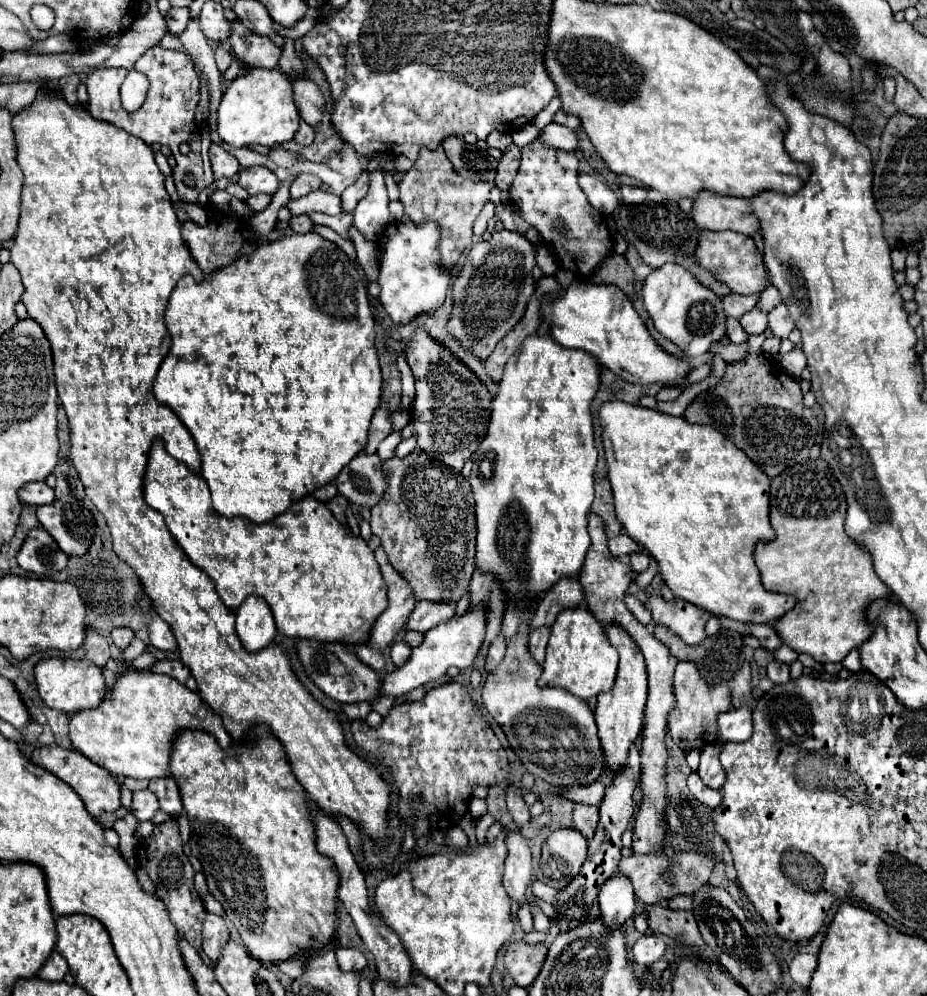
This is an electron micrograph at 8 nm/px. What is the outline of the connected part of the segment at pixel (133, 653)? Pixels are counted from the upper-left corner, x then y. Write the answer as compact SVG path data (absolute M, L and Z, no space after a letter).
M135 637L135 639L133 639L133 643L129 645L129 649L125 649L125 651L123 651L123 655L125 655L127 659L137 659L141 653L145 653L145 647L147 647L147 645L145 645L141 639L137 639L137 637Z

